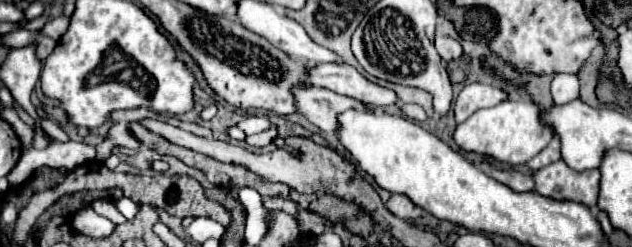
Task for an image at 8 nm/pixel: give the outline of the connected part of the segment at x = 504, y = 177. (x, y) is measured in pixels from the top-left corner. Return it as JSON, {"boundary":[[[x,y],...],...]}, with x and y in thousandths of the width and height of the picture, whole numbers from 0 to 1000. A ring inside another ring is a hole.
{"boundary":[[[769,652],[759,660],[759,676],[763,676],[763,692],[769,709],[782,717],[785,733],[804,749],[813,773],[845,773],[845,733],[842,733],[839,709],[829,709],[829,700],[823,700],[816,684],[785,684],[785,676],[778,676]]]}

